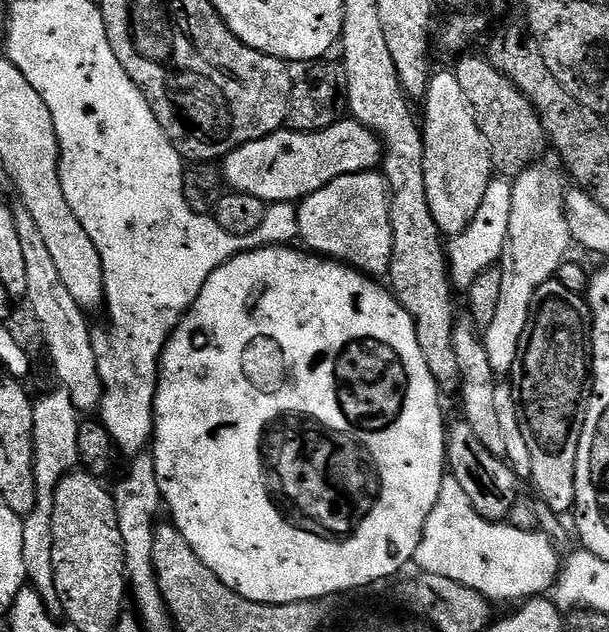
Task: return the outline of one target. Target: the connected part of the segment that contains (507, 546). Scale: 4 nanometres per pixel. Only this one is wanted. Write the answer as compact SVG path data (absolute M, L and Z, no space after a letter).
M444 477L441 492L437 496L437 504L433 504L433 512L429 512L429 520L423 529L421 544L417 544L414 565L422 573L449 576L449 580L457 580L457 584L465 584L465 588L473 588L481 592L492 603L530 600L543 596L554 587L559 580L561 555L546 534L539 530L516 530L506 521L490 522L485 520L469 504L469 496L461 489L461 484L453 477Z

